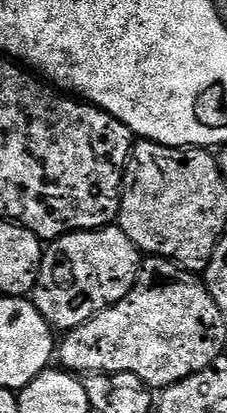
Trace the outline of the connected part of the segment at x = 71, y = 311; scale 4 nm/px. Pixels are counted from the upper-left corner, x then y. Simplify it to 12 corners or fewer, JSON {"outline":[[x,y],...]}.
{"outline":[[116,225],[44,247],[31,301],[71,331],[133,291],[143,255]]}

